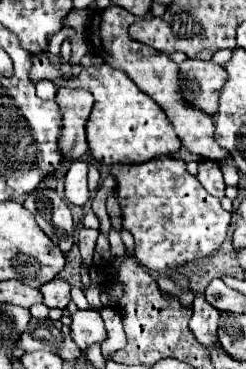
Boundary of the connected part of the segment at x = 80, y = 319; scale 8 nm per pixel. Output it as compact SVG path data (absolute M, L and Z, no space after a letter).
M77 310L71 314L71 338L85 352L91 344L101 344L107 334L97 310Z

